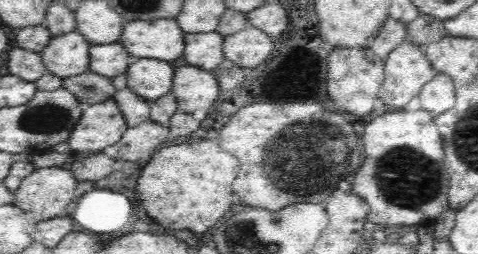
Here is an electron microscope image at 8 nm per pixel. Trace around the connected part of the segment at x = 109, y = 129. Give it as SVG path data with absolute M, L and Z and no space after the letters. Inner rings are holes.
M106 97L100 103L82 106L76 125L68 131L68 147L73 153L98 152L114 145L127 128L117 101Z

